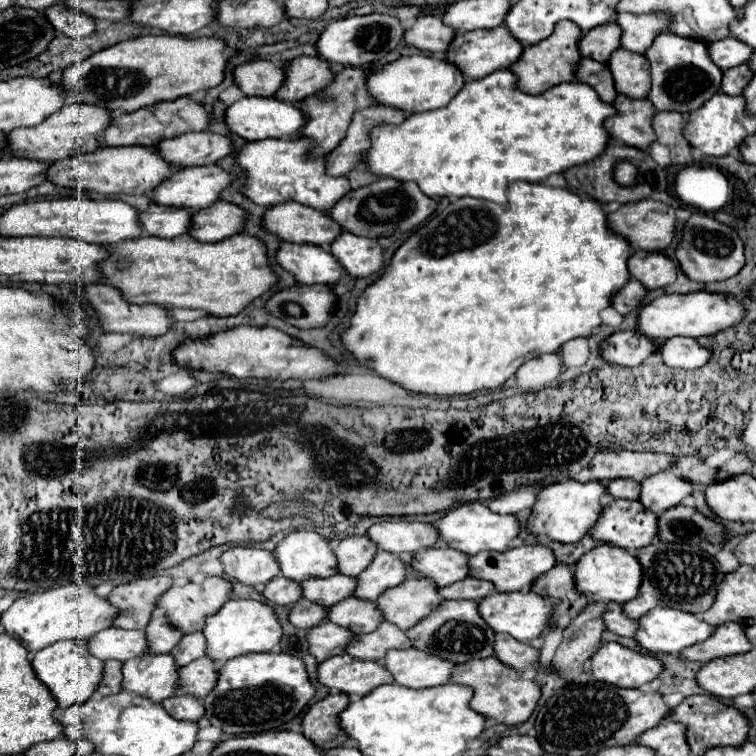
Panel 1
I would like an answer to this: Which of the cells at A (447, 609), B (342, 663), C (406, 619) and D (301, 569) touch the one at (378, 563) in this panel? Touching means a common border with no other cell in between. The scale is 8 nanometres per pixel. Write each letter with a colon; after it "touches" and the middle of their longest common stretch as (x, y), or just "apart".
A: apart
B: apart
C: touches (391, 587)
D: apart

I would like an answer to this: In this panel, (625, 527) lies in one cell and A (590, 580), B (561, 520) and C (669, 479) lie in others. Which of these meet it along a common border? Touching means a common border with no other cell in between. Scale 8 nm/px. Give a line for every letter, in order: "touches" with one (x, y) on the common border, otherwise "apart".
A: touches (618, 547)
B: touches (596, 518)
C: touches (646, 507)

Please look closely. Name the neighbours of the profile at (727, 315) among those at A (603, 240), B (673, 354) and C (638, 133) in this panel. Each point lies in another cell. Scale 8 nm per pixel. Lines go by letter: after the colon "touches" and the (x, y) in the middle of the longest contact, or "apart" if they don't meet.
A: apart
B: touches (684, 336)
C: apart

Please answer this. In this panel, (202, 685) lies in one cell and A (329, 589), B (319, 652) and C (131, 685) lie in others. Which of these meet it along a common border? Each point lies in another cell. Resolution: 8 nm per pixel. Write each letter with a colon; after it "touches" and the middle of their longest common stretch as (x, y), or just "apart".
A: apart
B: apart
C: touches (176, 681)

